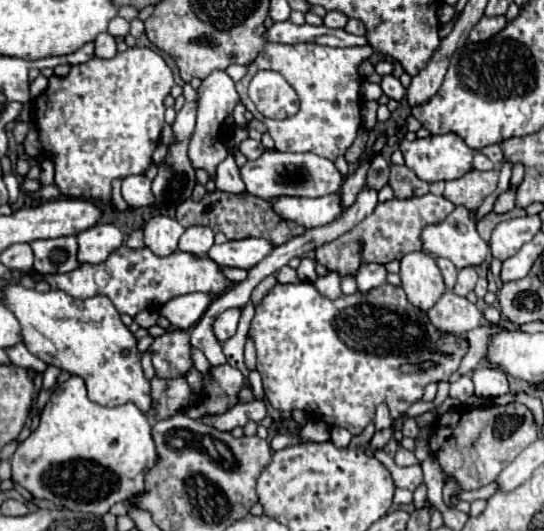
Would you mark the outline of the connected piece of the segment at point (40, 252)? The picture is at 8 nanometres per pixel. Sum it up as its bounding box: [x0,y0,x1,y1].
[30,236,80,274]

